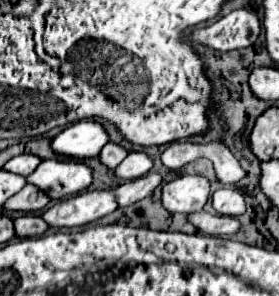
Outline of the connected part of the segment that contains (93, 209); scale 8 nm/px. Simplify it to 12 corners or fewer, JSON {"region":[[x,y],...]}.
{"region":[[86,190],[42,212],[50,226],[74,228],[114,212],[114,190]]}

